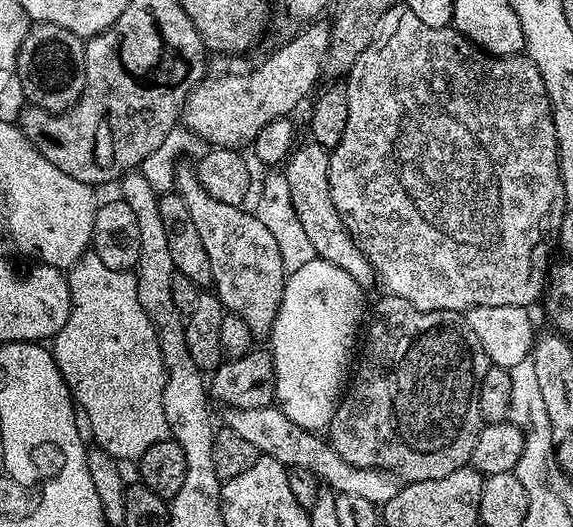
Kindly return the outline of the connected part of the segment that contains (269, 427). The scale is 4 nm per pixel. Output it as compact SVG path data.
M256 404L252 408L230 408L225 411L225 429L236 432L243 440L248 440L257 448L259 455L280 460L280 464L287 468L300 470L311 470L315 476L323 480L325 485L338 494L354 493L356 496L364 496L375 504L381 504L392 500L396 496L400 485L399 479L391 474L389 470L376 470L374 468L356 468L348 464L348 460L341 458L337 452L330 447L325 437L309 430L302 430L277 405Z

